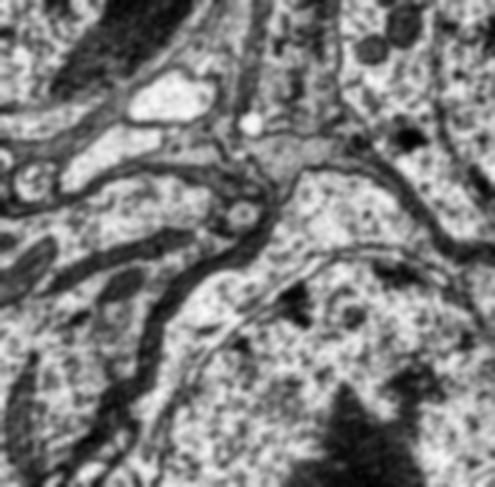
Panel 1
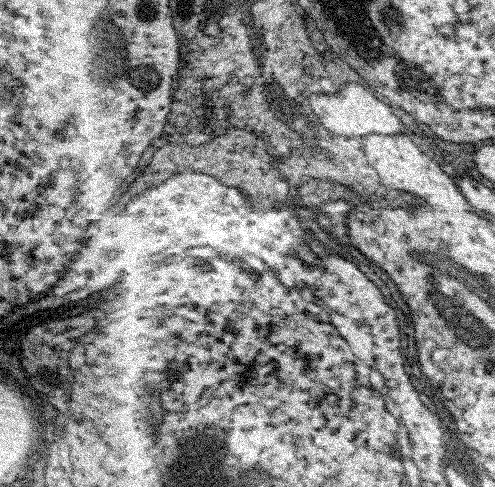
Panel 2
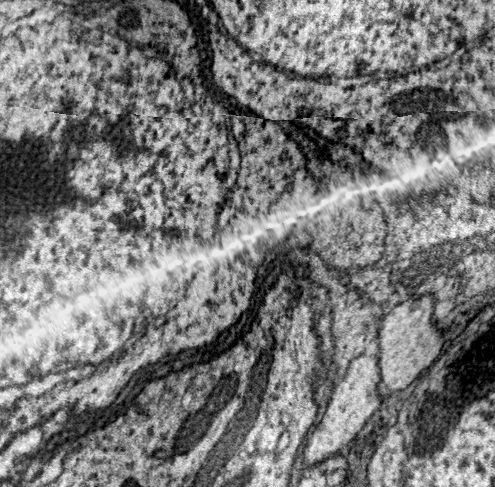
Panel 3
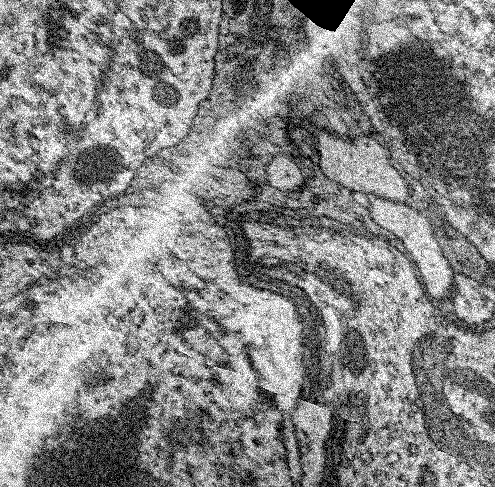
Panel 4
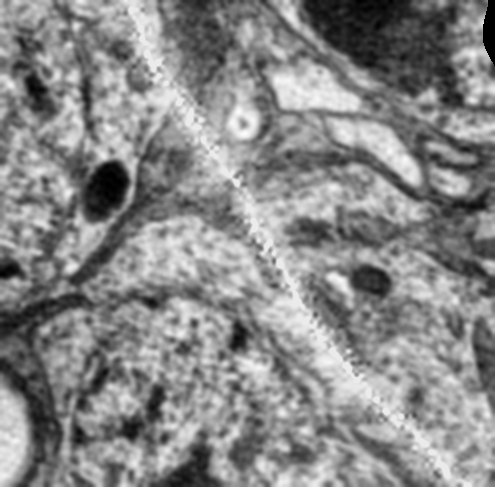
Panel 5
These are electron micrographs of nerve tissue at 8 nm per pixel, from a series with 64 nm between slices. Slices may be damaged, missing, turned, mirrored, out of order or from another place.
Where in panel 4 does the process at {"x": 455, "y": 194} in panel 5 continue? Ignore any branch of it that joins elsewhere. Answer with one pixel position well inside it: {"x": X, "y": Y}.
{"x": 474, "y": 304}

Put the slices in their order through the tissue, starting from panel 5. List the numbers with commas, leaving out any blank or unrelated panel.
5, 4, 1, 3, 2

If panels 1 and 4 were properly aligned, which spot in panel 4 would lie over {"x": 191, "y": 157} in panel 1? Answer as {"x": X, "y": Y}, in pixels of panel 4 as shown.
{"x": 344, "y": 219}

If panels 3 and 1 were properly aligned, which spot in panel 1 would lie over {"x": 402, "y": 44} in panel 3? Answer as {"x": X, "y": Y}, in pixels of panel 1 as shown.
{"x": 467, "y": 34}

